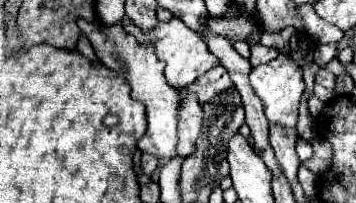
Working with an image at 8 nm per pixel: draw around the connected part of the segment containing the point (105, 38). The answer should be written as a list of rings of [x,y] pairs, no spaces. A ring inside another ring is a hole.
[[[97,19],[97,25],[93,25],[93,21],[77,21],[77,25],[81,25],[81,31],[87,35],[87,39],[91,41],[97,59],[107,65],[109,69],[121,69],[115,61],[115,57],[119,57],[125,67],[125,77],[131,85],[131,97],[135,101],[143,101],[143,105],[147,107],[147,133],[139,139],[137,147],[145,153],[151,153],[155,157],[159,157],[161,161],[169,161],[173,157],[177,157],[177,115],[179,115],[179,95],[177,91],[165,81],[163,75],[163,67],[165,63],[161,63],[151,45],[143,45],[137,43],[137,39],[129,33],[125,33],[123,23],[115,23],[115,25],[105,25],[103,21]]]

